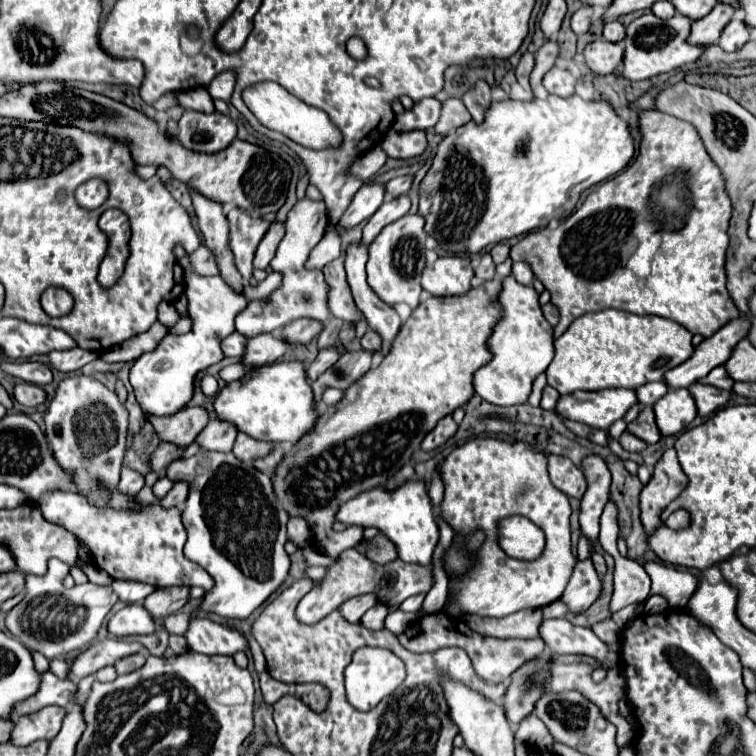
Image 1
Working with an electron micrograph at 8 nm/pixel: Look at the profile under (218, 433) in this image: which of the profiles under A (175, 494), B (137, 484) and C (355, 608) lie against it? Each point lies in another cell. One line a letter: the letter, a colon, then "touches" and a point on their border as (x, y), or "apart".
A: apart
B: apart
C: apart

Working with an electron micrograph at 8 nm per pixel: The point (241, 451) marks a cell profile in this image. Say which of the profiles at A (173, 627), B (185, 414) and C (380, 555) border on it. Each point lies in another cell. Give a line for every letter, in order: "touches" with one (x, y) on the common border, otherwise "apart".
A: touches (240, 459)
B: apart
C: apart

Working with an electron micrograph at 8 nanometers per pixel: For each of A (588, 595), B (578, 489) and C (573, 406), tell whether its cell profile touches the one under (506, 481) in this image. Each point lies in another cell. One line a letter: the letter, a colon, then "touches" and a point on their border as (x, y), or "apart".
A: touches (569, 580)
B: touches (551, 480)
C: apart

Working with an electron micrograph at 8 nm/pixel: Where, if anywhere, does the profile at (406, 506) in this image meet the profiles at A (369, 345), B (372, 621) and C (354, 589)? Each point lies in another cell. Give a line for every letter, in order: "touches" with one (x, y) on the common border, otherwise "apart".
A: apart
B: apart
C: touches (413, 563)

